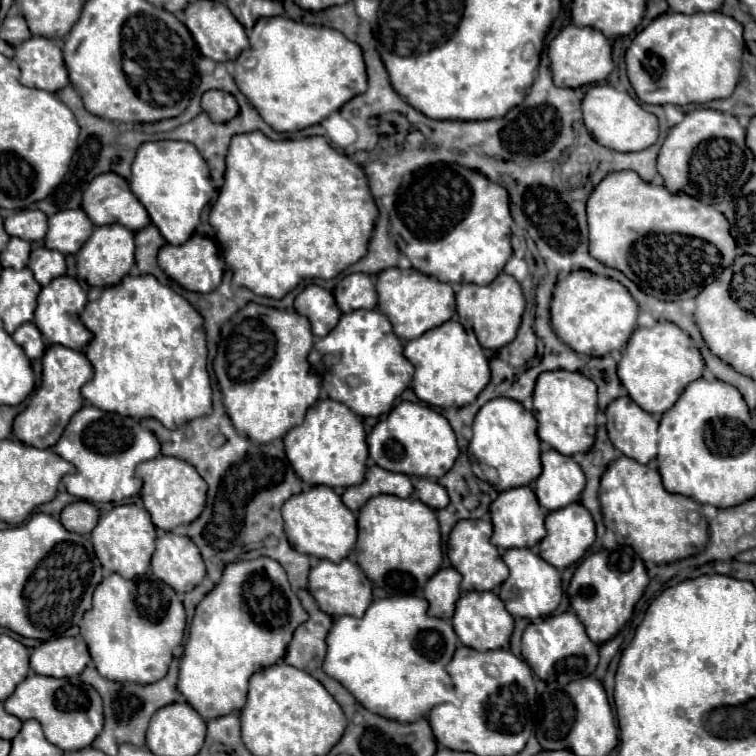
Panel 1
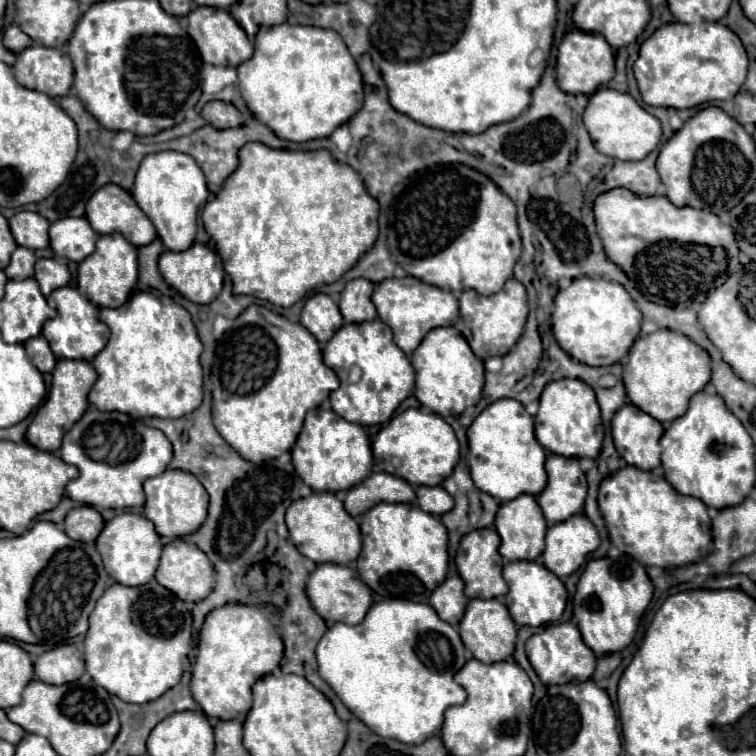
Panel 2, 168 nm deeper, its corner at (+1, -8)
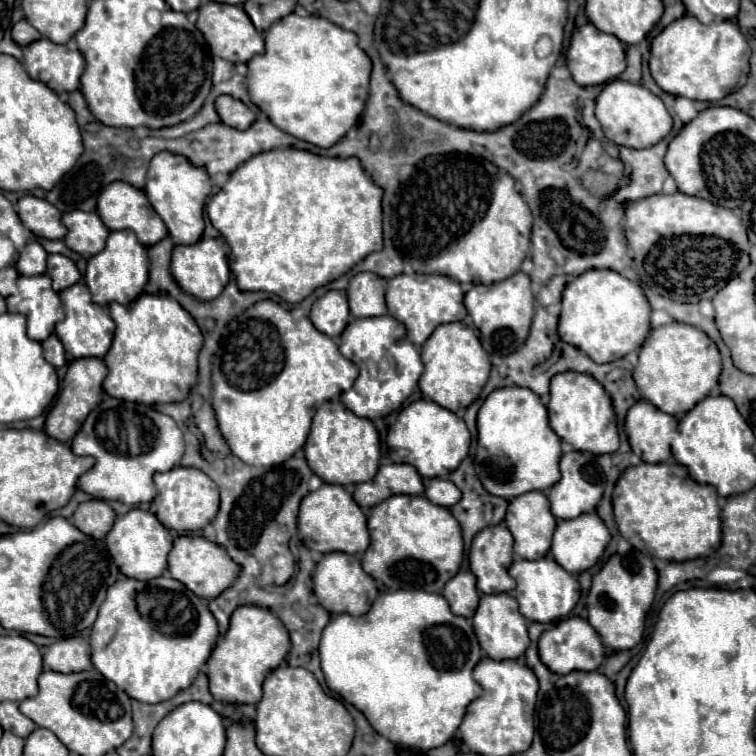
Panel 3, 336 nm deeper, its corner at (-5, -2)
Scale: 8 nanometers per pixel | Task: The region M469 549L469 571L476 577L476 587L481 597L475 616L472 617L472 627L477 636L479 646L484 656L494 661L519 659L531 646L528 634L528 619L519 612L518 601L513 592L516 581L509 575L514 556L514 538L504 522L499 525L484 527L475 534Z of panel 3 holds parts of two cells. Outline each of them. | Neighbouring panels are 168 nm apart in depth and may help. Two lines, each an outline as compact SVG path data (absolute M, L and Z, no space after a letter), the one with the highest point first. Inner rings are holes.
M504 522L499 525L484 527L475 534L469 549L469 571L476 577L476 587L480 594L513 593L516 581L509 575L514 556L514 538Z
M513 593L481 594L479 605L472 617L472 627L484 656L494 661L519 659L531 646L528 619L519 612L518 601Z

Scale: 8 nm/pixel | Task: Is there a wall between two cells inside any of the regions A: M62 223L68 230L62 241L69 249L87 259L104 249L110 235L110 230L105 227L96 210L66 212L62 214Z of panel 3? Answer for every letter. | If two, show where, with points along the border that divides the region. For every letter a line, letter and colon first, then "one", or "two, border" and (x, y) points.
A: one

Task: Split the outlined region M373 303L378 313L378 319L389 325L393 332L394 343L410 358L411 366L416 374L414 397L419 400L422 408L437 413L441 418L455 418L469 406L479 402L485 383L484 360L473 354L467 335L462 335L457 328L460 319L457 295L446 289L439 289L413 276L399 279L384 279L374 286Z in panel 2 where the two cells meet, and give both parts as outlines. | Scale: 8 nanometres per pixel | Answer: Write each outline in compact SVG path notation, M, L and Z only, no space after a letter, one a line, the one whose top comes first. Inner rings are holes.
M413 276L384 279L374 286L372 300L378 313L378 319L389 325L393 332L394 343L408 357L413 354L431 329L457 325L460 319L457 295L454 292L439 289Z
M457 325L431 329L409 358L416 374L413 394L422 408L449 419L447 415L455 418L481 399L485 383L484 360L473 354L467 335L462 335Z

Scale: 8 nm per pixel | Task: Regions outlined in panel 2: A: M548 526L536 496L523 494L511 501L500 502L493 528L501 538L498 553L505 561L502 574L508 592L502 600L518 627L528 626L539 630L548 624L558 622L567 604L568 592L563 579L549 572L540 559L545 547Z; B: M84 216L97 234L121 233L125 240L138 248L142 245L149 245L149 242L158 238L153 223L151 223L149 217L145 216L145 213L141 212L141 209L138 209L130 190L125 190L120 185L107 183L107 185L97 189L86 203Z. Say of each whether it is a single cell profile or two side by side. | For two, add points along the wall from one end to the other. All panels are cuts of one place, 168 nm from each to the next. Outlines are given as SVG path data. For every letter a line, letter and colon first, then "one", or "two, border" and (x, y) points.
A: two, border (539, 559), (522, 559), (505, 561)
B: one

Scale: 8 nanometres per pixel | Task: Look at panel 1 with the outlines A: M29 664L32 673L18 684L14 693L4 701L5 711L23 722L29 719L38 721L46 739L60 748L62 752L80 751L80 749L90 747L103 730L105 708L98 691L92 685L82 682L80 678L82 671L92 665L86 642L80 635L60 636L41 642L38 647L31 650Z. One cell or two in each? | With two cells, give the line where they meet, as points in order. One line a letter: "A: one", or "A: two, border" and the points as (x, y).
A: two, border (32, 673), (54, 677), (79, 676)

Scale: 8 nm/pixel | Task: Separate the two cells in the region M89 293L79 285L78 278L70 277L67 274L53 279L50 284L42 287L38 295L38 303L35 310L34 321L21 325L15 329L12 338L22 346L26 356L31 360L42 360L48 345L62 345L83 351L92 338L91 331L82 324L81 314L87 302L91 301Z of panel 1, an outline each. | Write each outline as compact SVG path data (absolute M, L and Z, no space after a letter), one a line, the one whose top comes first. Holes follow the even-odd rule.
M67 274L53 279L50 284L42 287L38 295L33 323L36 324L47 345L62 345L83 351L92 338L91 331L82 324L81 314L87 302L91 301L89 293L79 285L78 278Z
M33 322L26 323L25 325L19 326L18 329L15 329L12 338L14 338L14 341L18 345L22 346L24 352L26 352L26 356L31 360L42 360L48 348L42 333L40 333L40 330L38 330L38 327Z

